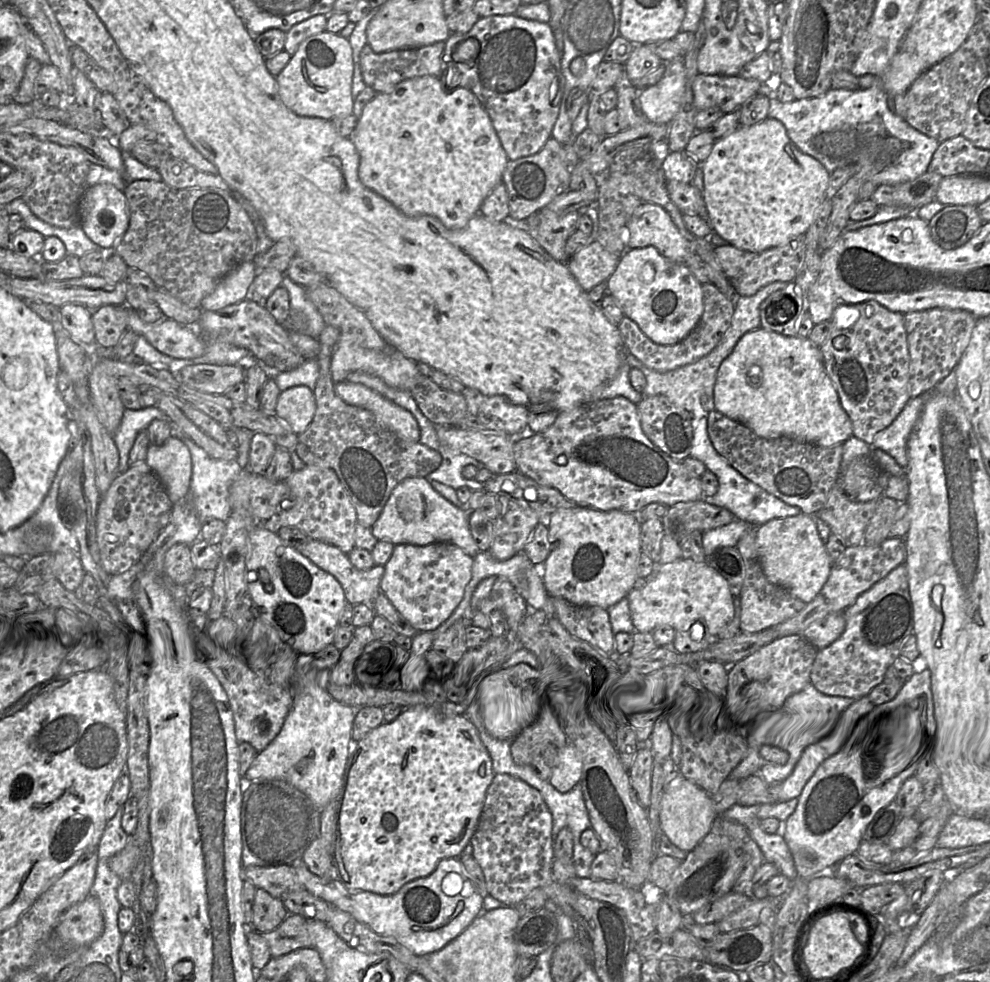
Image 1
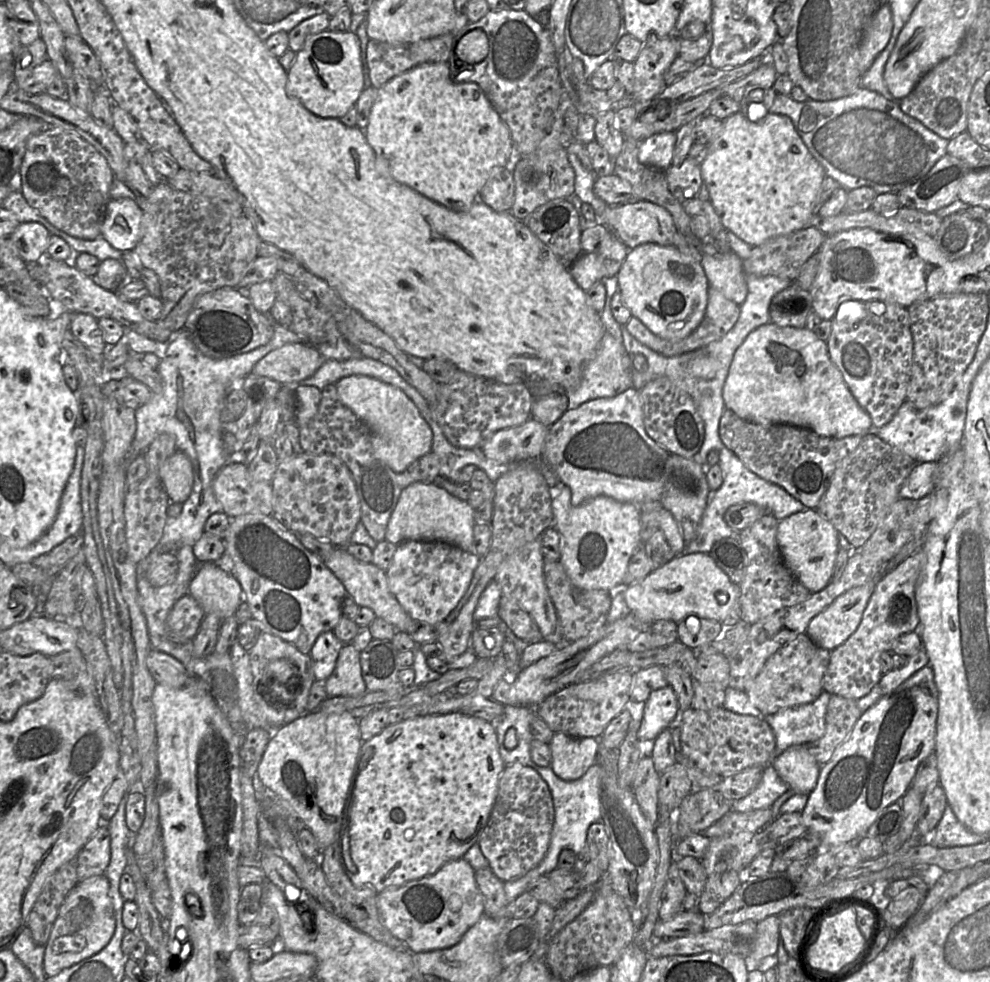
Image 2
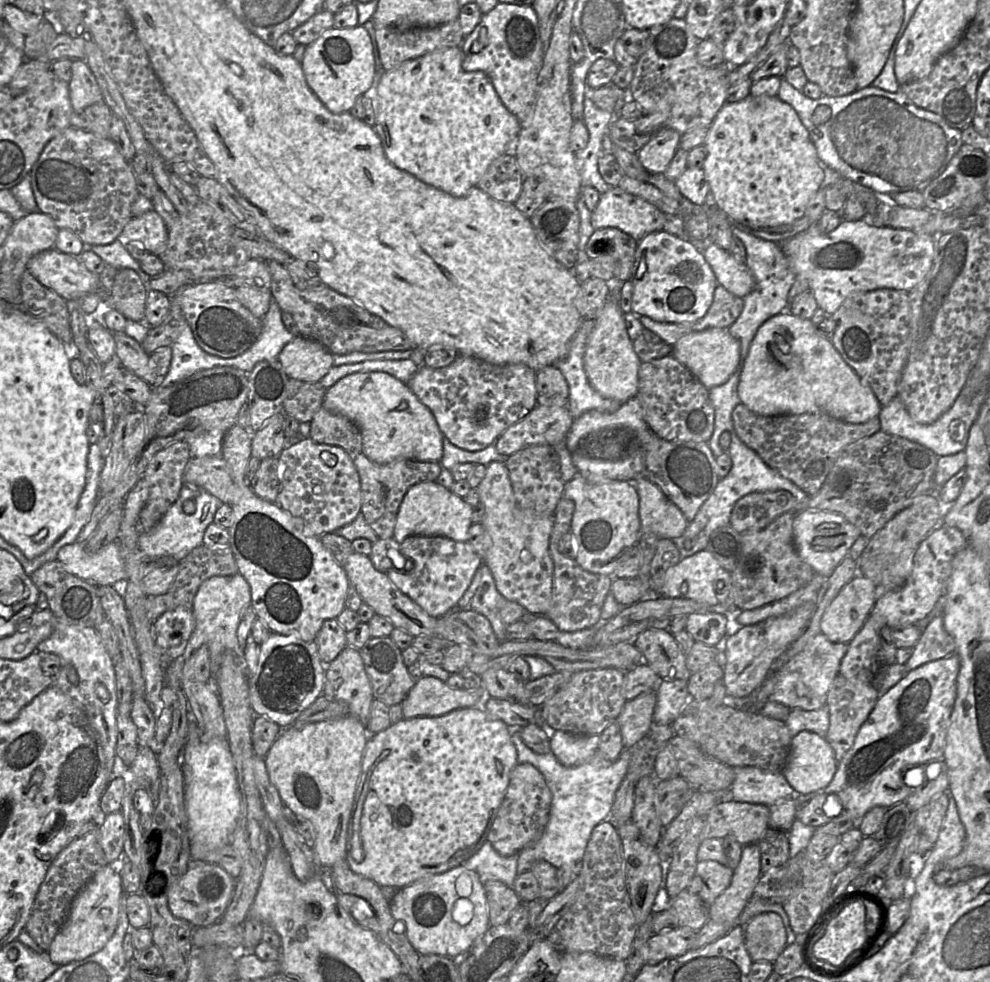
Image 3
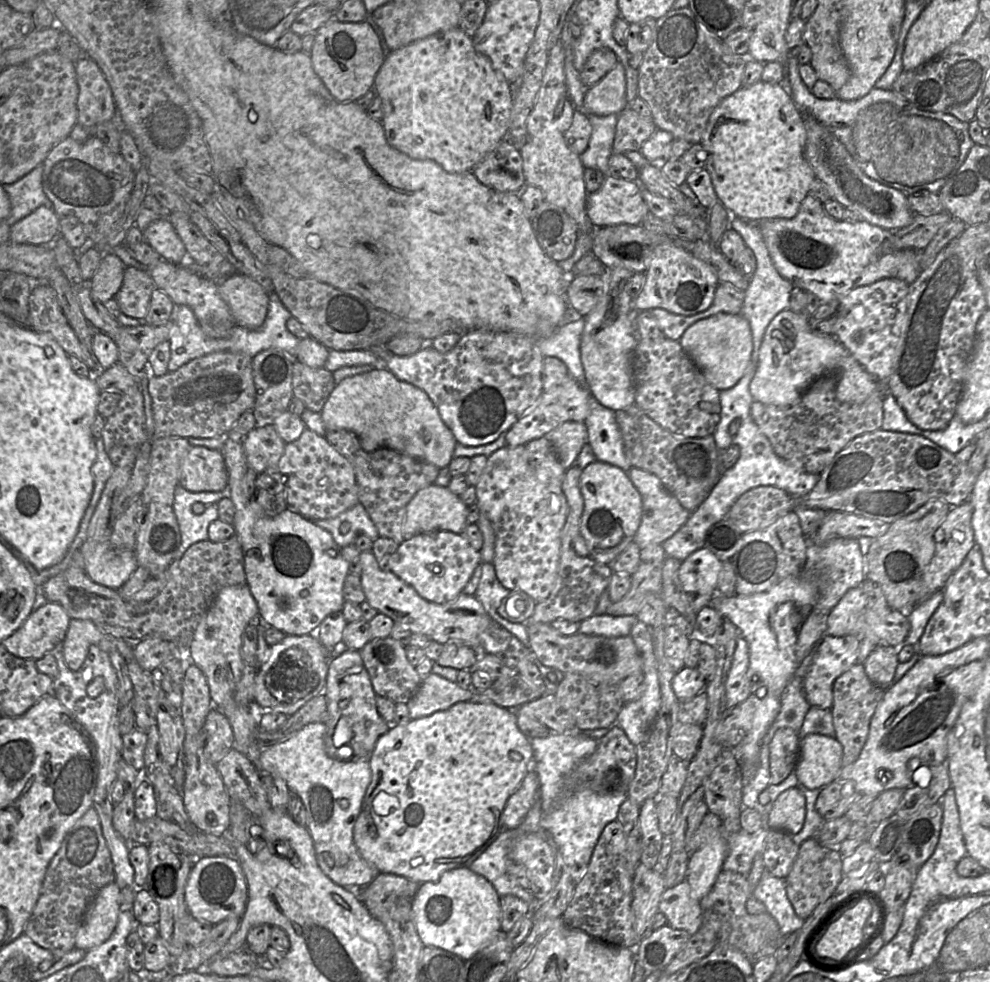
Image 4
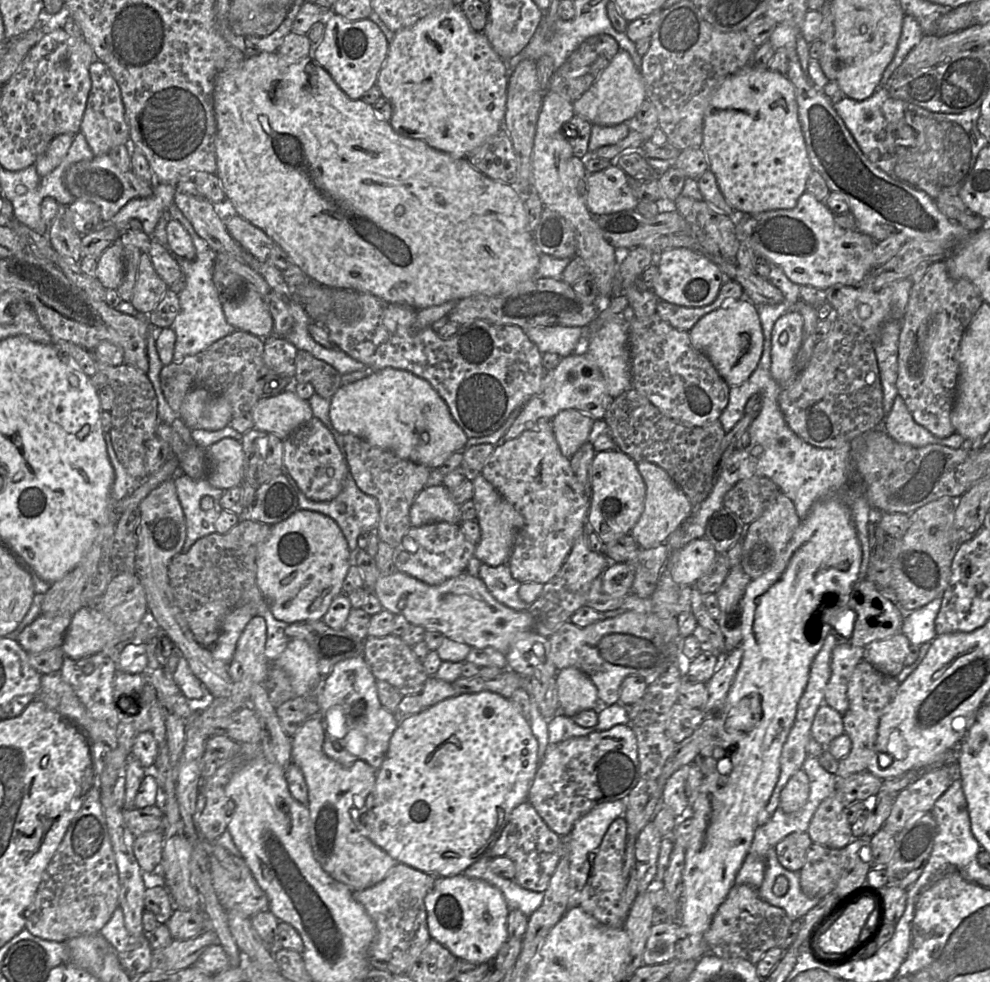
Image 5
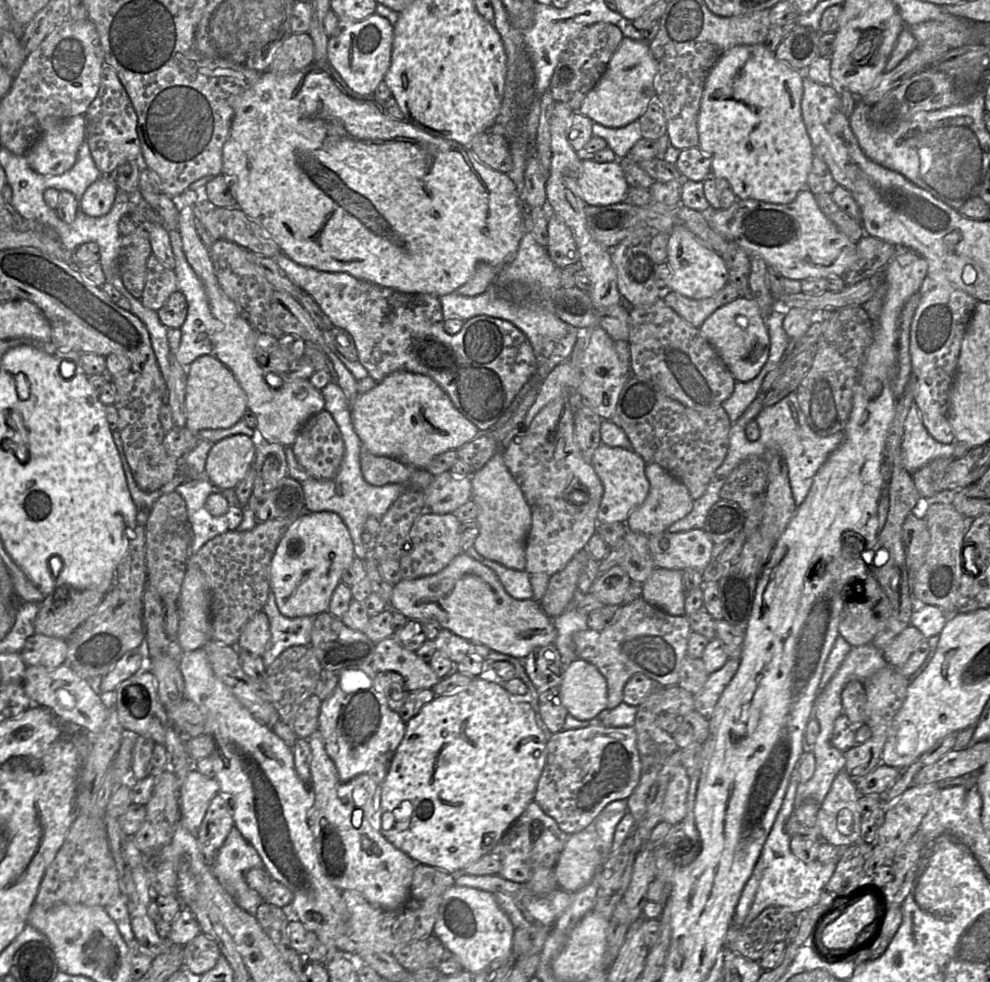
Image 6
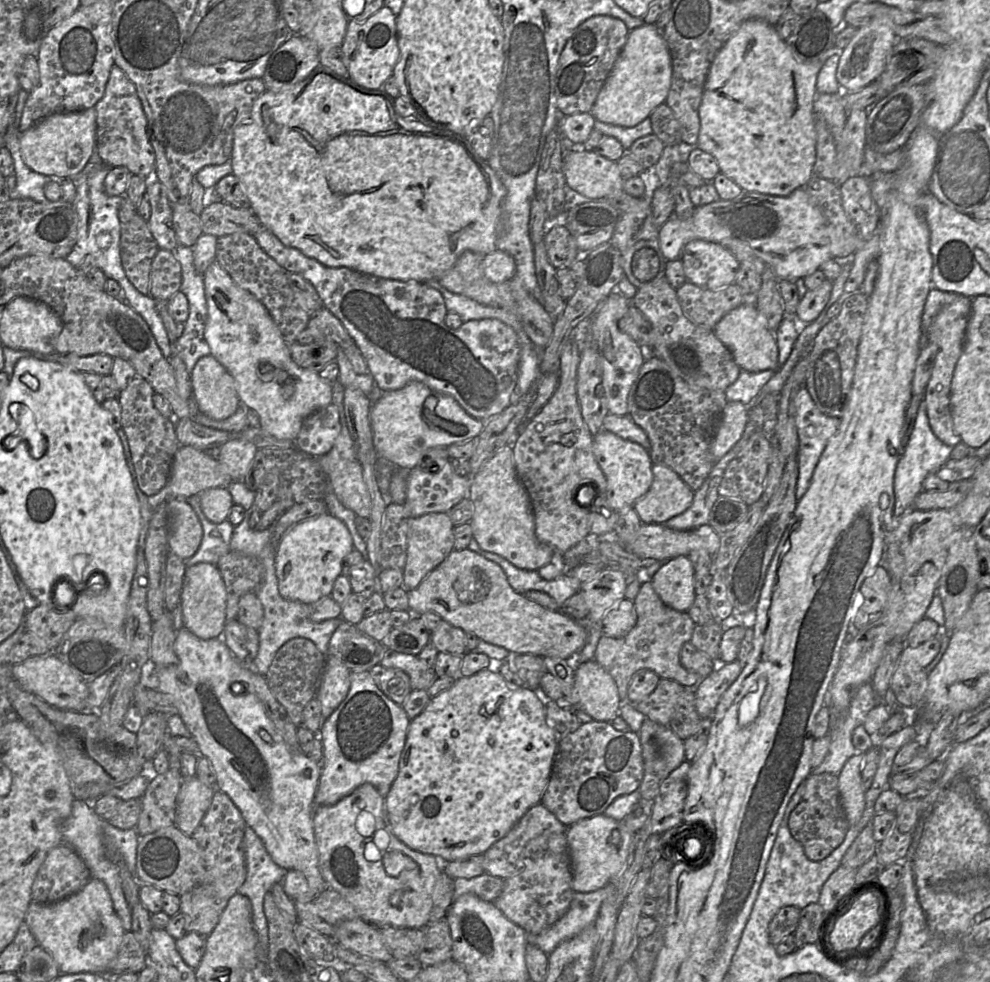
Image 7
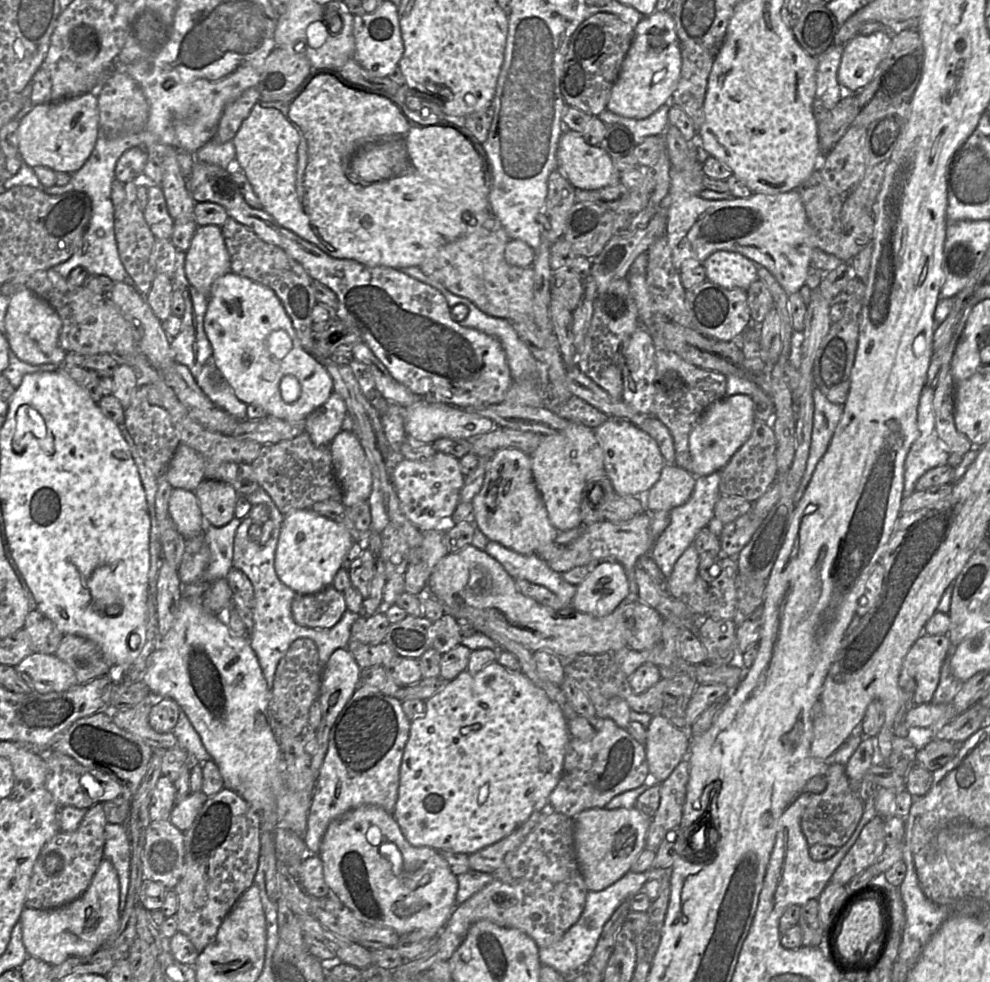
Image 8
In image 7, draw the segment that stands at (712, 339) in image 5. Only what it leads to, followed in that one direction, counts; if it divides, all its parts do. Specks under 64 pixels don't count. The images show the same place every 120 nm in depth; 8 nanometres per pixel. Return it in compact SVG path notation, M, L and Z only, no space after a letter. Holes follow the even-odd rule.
M743 303L727 313L713 328L716 337L728 348L741 370L760 372L776 371L778 362L778 347L774 333L766 326L756 306Z

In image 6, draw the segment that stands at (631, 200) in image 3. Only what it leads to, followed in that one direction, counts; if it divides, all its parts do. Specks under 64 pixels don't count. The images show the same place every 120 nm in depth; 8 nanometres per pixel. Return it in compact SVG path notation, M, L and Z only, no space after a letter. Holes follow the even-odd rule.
M584 159L580 188L586 204L606 206L627 201L630 187L619 160L599 163Z

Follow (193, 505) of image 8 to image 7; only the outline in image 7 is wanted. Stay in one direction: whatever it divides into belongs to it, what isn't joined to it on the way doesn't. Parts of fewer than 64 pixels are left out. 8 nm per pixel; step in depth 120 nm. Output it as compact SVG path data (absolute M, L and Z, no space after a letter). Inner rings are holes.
M170 498L167 503L168 550L184 560L198 550L202 538L201 522L186 499Z

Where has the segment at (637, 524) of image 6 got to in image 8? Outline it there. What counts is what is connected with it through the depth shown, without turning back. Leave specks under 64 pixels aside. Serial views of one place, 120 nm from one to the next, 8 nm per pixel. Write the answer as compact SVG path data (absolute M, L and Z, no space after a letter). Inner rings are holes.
M665 464L659 479L644 496L646 511L671 511L683 505L694 490L695 479L691 472L675 464Z

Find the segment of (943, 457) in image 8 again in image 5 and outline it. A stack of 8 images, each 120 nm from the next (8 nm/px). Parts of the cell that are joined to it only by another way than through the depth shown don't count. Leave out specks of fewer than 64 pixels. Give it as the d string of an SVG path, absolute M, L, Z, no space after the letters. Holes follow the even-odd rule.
M898 394L889 414L883 421L883 429L897 442L914 447L940 444L959 449L964 438L957 432L946 438L939 438L915 422L903 398Z

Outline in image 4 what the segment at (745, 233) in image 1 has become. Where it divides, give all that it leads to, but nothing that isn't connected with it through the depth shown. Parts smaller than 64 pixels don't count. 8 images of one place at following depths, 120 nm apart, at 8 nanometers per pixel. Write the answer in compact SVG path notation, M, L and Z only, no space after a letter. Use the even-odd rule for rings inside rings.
M760 80L725 97L711 113L700 143L708 153L705 168L711 176L718 200L732 216L748 221L795 217L816 179L805 158L804 114L783 84Z

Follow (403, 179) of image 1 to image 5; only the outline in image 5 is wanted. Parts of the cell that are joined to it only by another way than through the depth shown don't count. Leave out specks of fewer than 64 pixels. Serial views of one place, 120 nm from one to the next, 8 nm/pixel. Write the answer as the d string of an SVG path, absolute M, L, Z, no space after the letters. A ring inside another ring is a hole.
M455 6L396 32L376 85L382 97L392 105L389 122L398 134L422 140L434 149L463 158L503 128L509 76L507 62L495 52L483 32L471 28L460 6Z

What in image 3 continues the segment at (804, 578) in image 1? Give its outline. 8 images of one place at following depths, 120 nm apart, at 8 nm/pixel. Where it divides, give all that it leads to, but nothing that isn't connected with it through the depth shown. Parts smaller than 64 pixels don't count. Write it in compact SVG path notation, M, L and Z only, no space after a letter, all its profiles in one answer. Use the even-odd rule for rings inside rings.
M804 510L795 515L793 543L799 557L815 574L828 578L840 562L849 556L853 543L861 536L859 529L841 515L822 510Z

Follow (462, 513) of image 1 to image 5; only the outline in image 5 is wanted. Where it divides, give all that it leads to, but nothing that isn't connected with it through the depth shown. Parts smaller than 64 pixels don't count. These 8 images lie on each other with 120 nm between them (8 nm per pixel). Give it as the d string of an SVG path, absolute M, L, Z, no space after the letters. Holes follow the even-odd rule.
M443 484L425 487L410 509L412 527L439 521L459 524L462 522L460 505L453 500L450 491Z

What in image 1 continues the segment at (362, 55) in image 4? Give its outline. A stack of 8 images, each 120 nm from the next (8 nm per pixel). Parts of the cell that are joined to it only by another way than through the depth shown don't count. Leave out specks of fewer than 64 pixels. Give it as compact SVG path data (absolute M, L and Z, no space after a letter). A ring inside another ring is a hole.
M328 31L306 38L291 56L287 66L276 76L278 91L285 106L298 116L332 120L353 115L355 98L352 96L354 63L349 39Z

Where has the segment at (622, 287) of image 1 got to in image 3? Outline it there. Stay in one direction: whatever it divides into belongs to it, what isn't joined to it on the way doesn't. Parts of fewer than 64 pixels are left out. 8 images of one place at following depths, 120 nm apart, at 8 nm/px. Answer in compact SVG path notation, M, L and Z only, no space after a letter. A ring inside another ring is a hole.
M664 230L649 233L638 241L631 281L633 283L631 308L634 314L666 323L694 322L702 318L712 304L717 286L715 275L702 251L697 250L687 239L680 239Z

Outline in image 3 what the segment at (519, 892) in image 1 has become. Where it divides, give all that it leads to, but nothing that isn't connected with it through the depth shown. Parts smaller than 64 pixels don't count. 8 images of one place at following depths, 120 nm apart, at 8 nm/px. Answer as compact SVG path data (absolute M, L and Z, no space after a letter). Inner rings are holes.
M517 763L510 772L508 785L487 834L487 841L502 856L510 856L536 842L550 815L551 791L542 773L530 763Z

